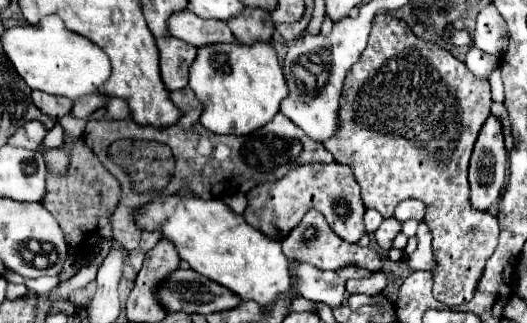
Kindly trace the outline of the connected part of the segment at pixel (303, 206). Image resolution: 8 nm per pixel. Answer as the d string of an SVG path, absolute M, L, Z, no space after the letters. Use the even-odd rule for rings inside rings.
M331 162L331 164L303 164L295 170L291 170L285 178L279 182L269 182L269 184L259 184L247 192L249 206L243 212L245 220L261 230L265 236L273 240L283 240L305 216L309 208L319 210L329 226L335 230L337 236L341 236L347 242L357 242L361 236L365 236L365 224L363 224L363 214L365 206L359 194L359 184L351 172L349 166Z

